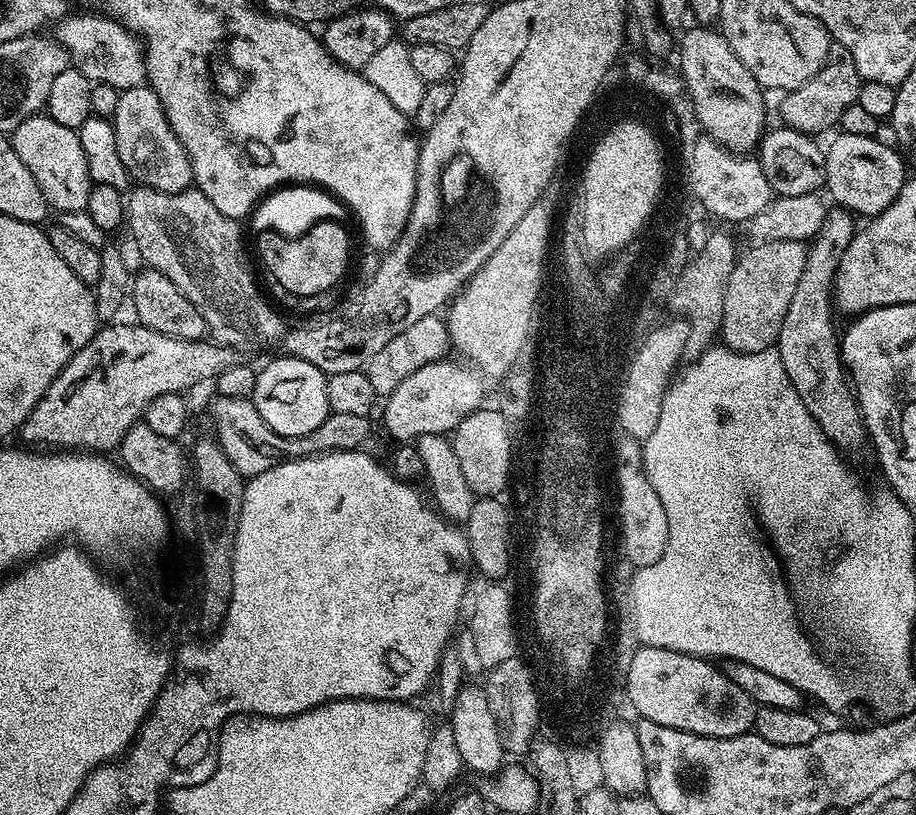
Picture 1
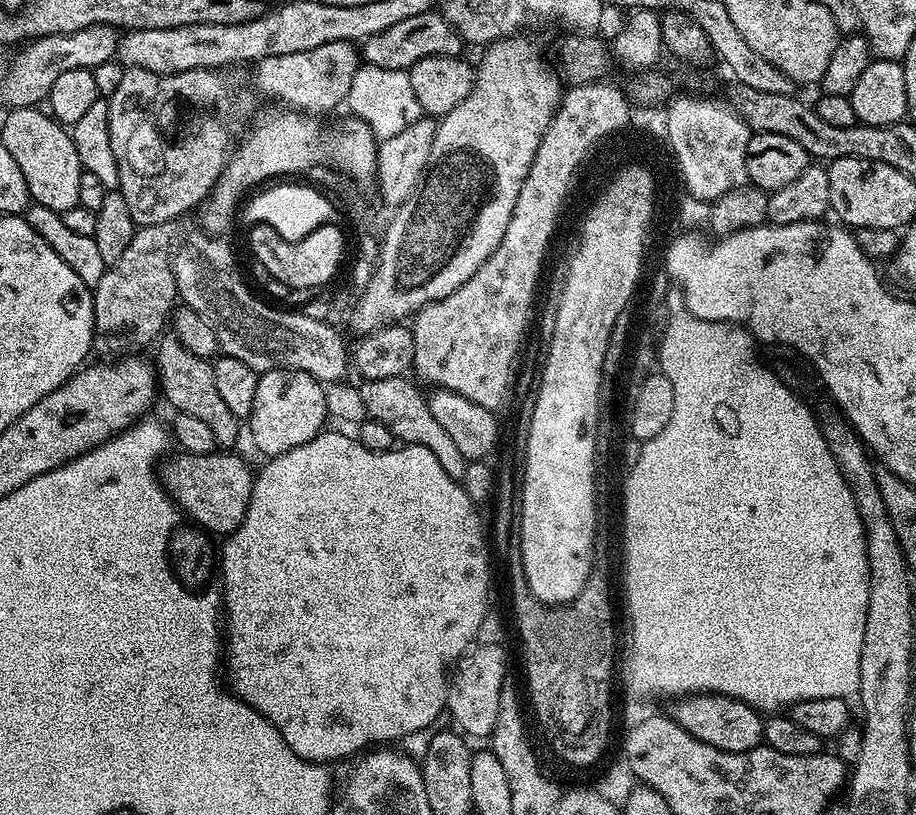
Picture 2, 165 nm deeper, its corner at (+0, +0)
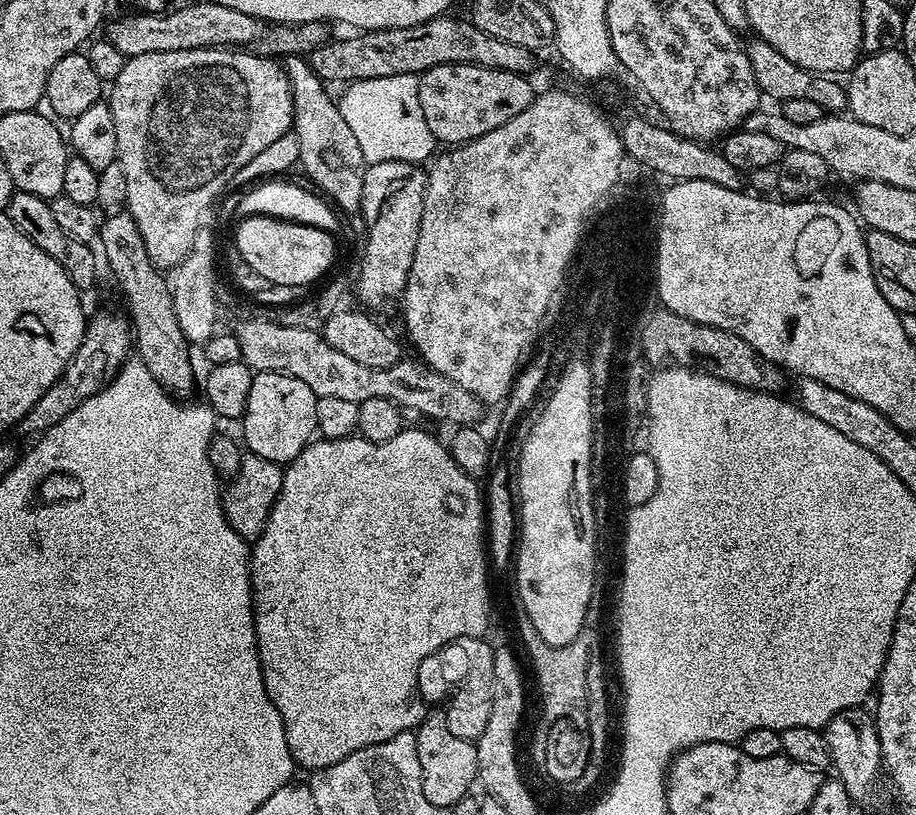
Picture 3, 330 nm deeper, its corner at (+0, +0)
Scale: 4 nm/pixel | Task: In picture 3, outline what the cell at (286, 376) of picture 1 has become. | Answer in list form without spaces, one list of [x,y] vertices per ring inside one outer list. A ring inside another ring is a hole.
[[[257,372],[250,386],[250,398],[246,398],[246,410],[242,417],[247,451],[284,466],[308,447],[317,431],[316,405],[318,398],[306,382],[281,372]]]

